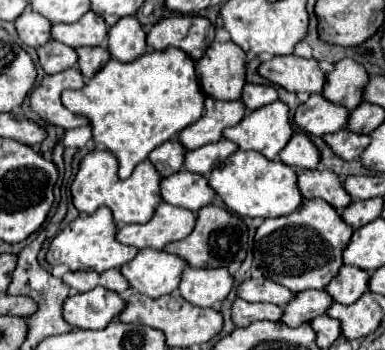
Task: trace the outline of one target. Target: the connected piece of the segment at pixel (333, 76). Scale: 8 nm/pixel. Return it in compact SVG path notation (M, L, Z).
M344 58L336 62L334 70L326 74L326 84L322 96L334 104L354 110L362 102L362 90L368 84L368 74L362 64Z

